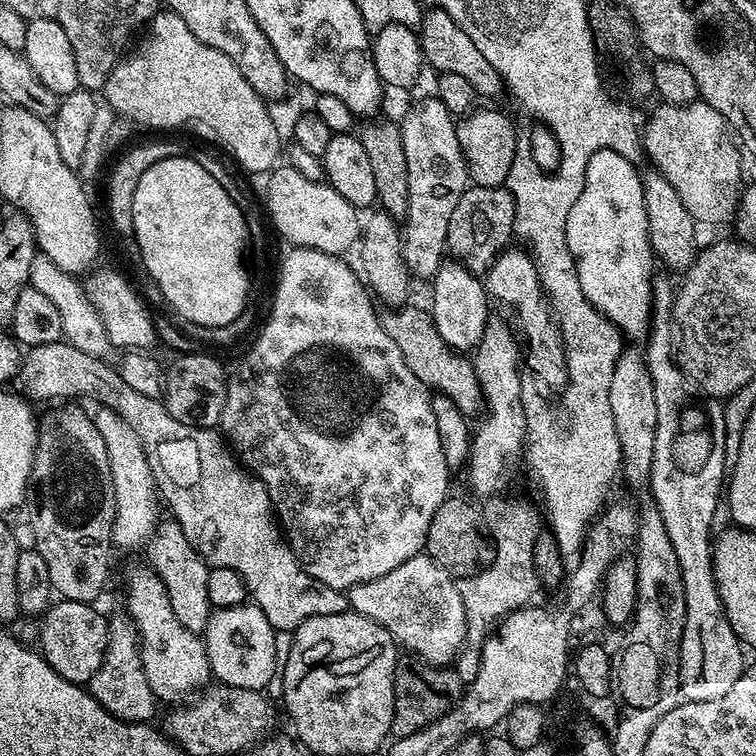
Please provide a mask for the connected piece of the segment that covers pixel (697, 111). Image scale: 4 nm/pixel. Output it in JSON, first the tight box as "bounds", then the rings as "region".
{"bounds":[642,98,742,225],"region":[[[699,98],[683,106],[658,104],[642,124],[642,152],[674,186],[697,225],[729,223],[740,207],[742,152],[727,122],[714,106]]]}

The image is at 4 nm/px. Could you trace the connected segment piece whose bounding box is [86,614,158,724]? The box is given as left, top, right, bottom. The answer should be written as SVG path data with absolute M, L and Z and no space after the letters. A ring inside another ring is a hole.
M120 614L108 620L108 648L102 658L97 672L86 684L92 697L110 714L122 718L131 724L147 724L156 712L158 701L150 690L150 682L146 682L146 670L140 657L140 638L136 634L136 626L127 615Z

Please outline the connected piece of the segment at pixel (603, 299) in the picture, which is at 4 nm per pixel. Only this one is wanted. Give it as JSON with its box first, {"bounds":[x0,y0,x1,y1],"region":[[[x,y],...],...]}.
{"bounds":[566,148,654,342],"region":[[[599,148],[597,152],[590,154],[590,162],[586,162],[582,194],[578,194],[578,202],[570,206],[570,214],[566,218],[566,246],[576,263],[578,286],[582,286],[582,294],[586,294],[589,302],[620,331],[625,341],[644,342],[647,341],[652,319],[654,255],[648,239],[642,172],[624,156],[627,155],[615,148]]]}

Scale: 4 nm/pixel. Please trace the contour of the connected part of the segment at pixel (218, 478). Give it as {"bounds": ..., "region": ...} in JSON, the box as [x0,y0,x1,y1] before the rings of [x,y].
{"bounds":[18,339,349,632],"region":[[[63,339],[28,348],[20,361],[18,384],[24,387],[23,395],[33,401],[72,402],[80,398],[76,396],[97,400],[95,403],[99,407],[114,410],[114,414],[118,414],[126,426],[133,428],[148,456],[163,503],[167,511],[168,508],[172,511],[169,512],[171,519],[182,526],[187,542],[207,561],[209,567],[232,569],[243,578],[249,597],[259,606],[273,629],[292,632],[308,618],[344,613],[349,609],[348,598],[343,591],[318,582],[306,574],[297,562],[276,519],[268,487],[241,465],[219,431],[211,432],[211,427],[208,426],[178,422],[178,418],[169,414],[160,400],[146,398],[146,394],[138,394],[138,390],[134,390],[127,382],[122,382],[119,371],[109,361],[84,354]]]}

